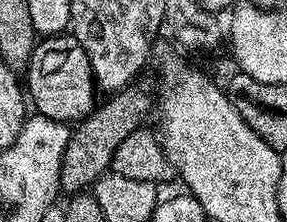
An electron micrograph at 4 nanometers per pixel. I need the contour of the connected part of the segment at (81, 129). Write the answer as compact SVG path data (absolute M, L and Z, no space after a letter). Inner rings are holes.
M130 85L109 96L106 103L101 102L71 132L71 139L62 158L61 190L65 194L66 192L68 195L77 194L96 183L109 170L112 157L120 142L130 133L139 130L143 126L142 119L146 118L150 111L153 112L153 96L150 97L144 88L136 86Z

